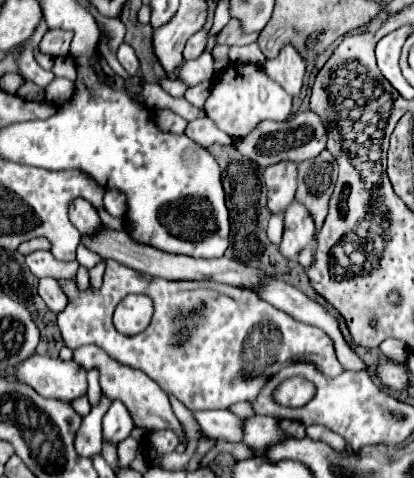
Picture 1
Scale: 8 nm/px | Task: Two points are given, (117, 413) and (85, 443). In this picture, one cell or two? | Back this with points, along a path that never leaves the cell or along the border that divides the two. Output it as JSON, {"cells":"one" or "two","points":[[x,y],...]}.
{"cells":"two","points":[[103,441],[102,420],[104,414],[106,414],[108,408],[110,408],[113,401]]}

